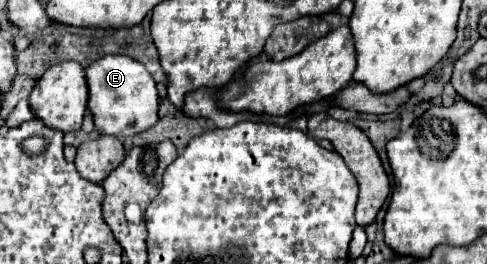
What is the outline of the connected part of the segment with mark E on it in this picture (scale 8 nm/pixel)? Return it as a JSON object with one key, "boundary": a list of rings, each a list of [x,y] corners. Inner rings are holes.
{"boundary":[[[120,54],[104,56],[86,68],[86,82],[90,96],[88,108],[94,116],[94,126],[98,134],[116,138],[138,136],[158,122],[160,98],[156,82],[144,68],[144,64]]]}

